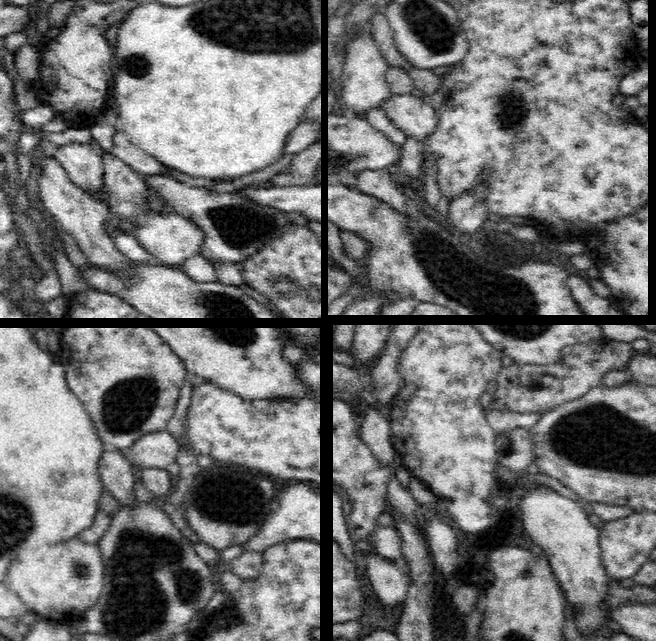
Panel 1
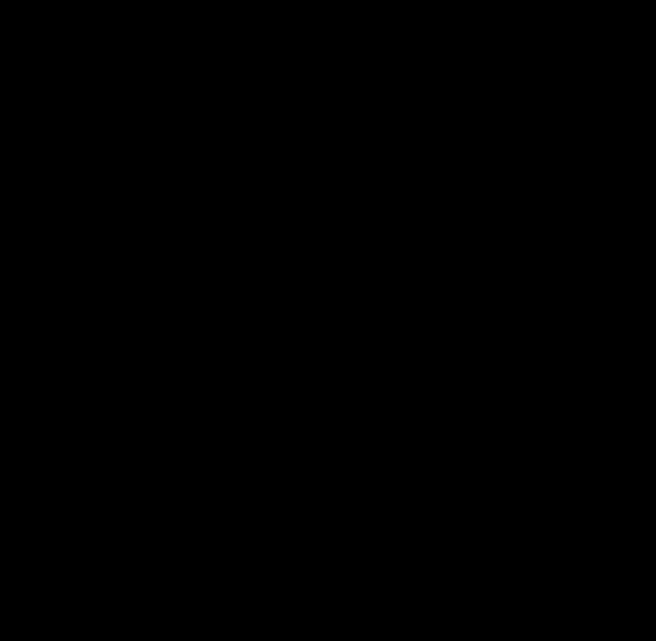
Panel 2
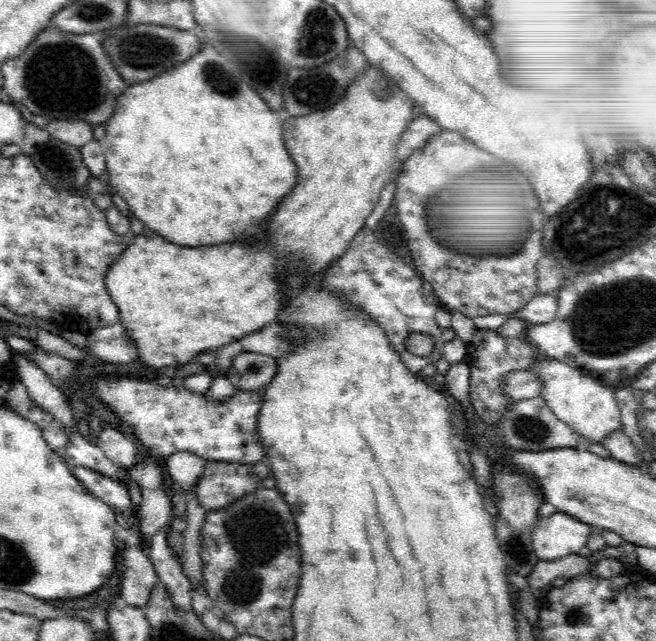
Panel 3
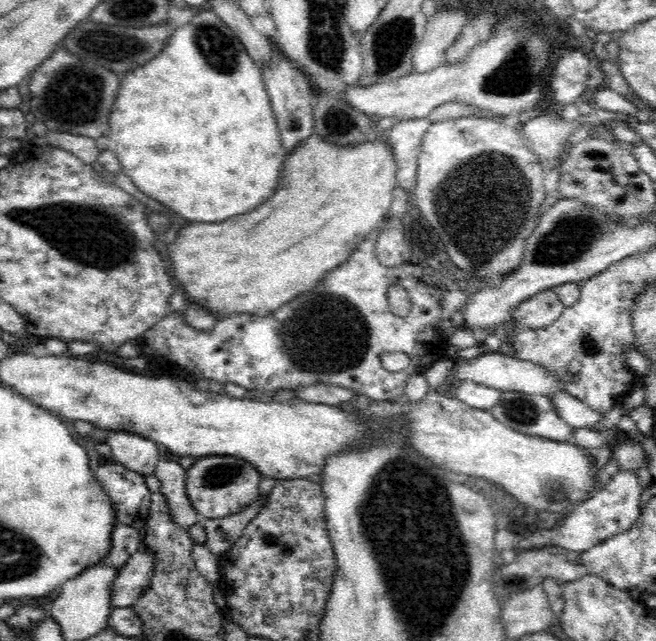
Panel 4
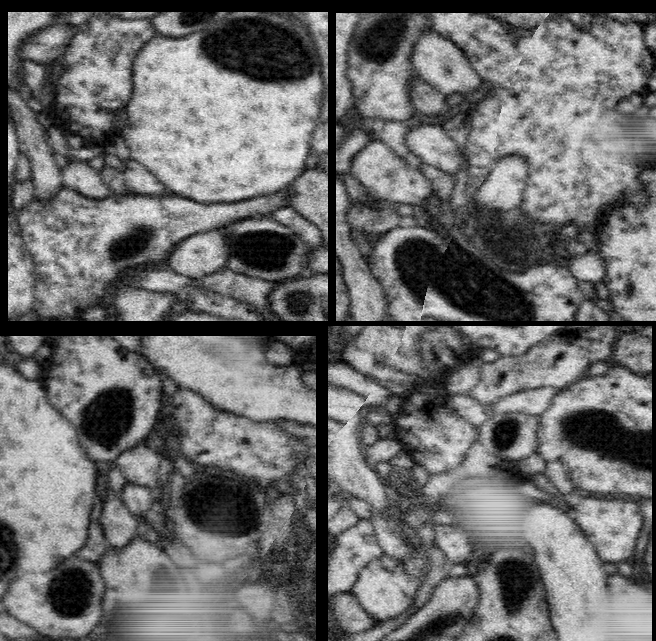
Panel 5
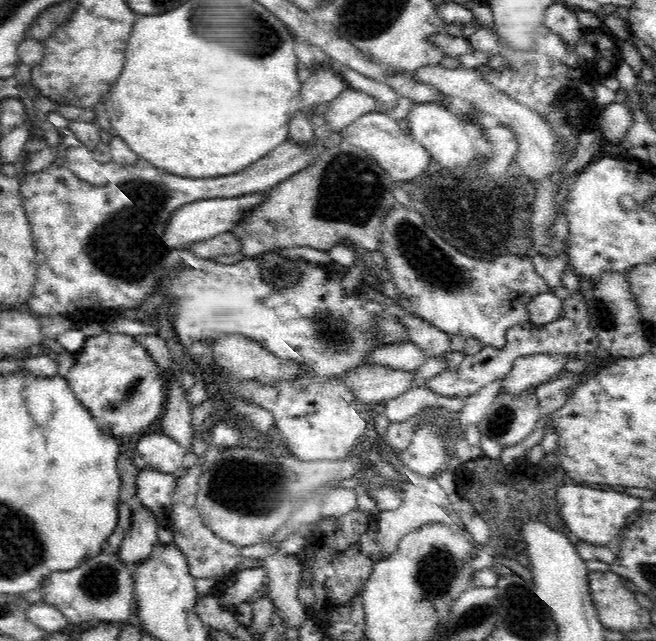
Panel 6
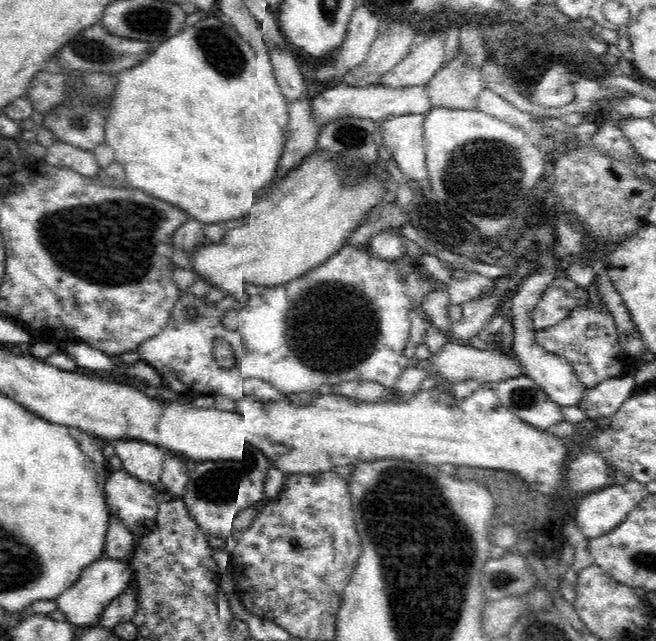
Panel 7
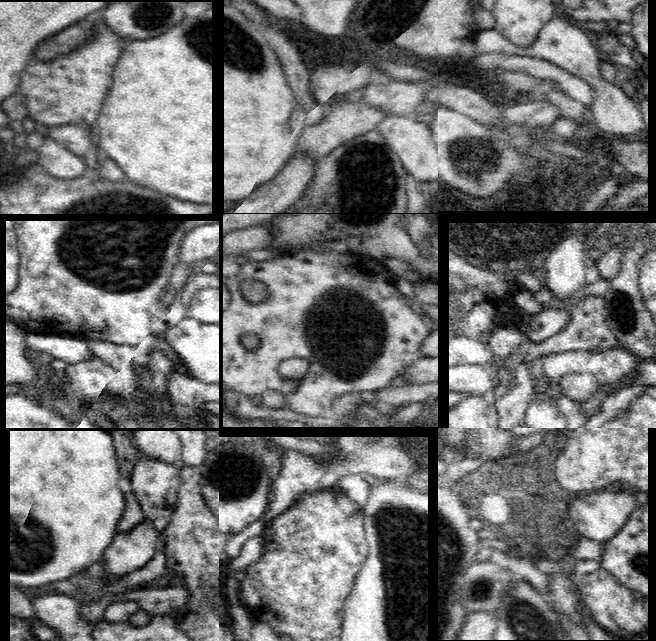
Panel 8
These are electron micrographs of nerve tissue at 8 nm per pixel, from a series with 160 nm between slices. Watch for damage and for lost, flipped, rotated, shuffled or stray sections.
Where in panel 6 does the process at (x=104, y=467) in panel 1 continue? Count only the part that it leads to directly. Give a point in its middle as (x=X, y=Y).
(x=140, y=543)

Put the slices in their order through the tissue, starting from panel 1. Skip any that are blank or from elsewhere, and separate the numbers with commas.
1, 5, 6, 8, 7, 4, 3

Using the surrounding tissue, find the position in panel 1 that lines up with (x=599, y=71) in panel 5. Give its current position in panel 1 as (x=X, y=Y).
(x=578, y=61)

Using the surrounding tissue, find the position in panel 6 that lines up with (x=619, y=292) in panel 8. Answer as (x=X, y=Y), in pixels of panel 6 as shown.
(x=592, y=280)

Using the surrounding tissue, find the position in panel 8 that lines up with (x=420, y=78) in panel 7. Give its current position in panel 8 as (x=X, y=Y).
(x=430, y=80)

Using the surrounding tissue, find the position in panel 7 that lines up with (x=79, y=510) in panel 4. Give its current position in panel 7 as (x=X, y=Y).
(x=78, y=520)

